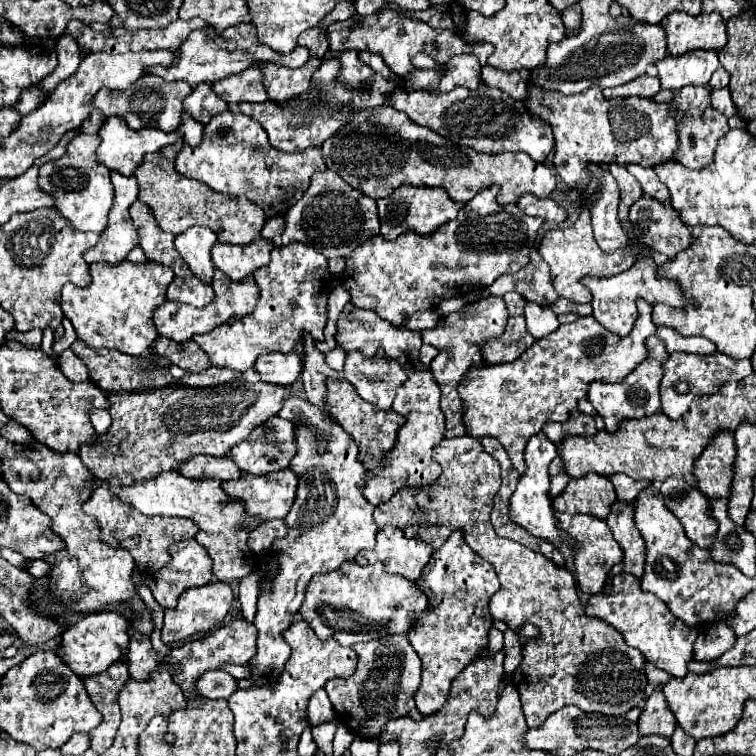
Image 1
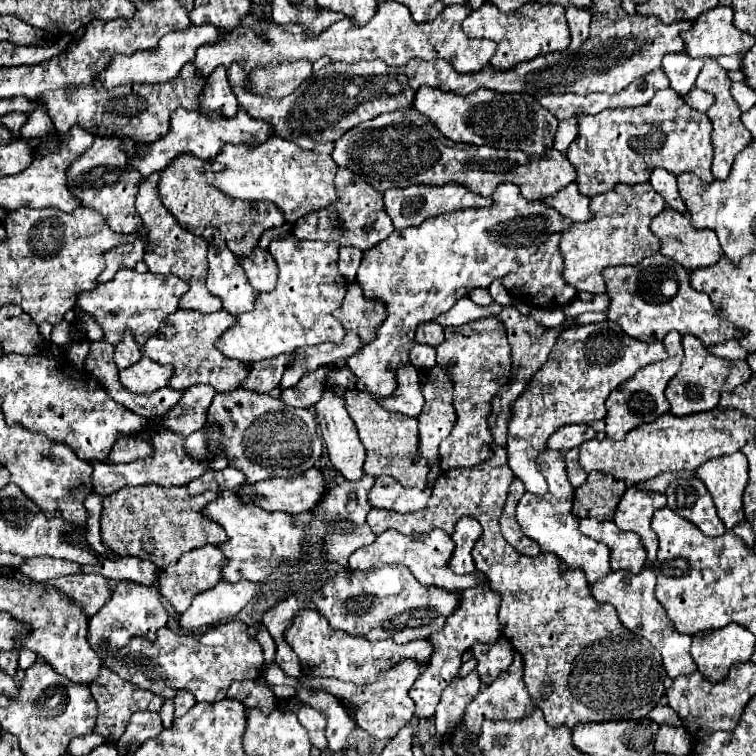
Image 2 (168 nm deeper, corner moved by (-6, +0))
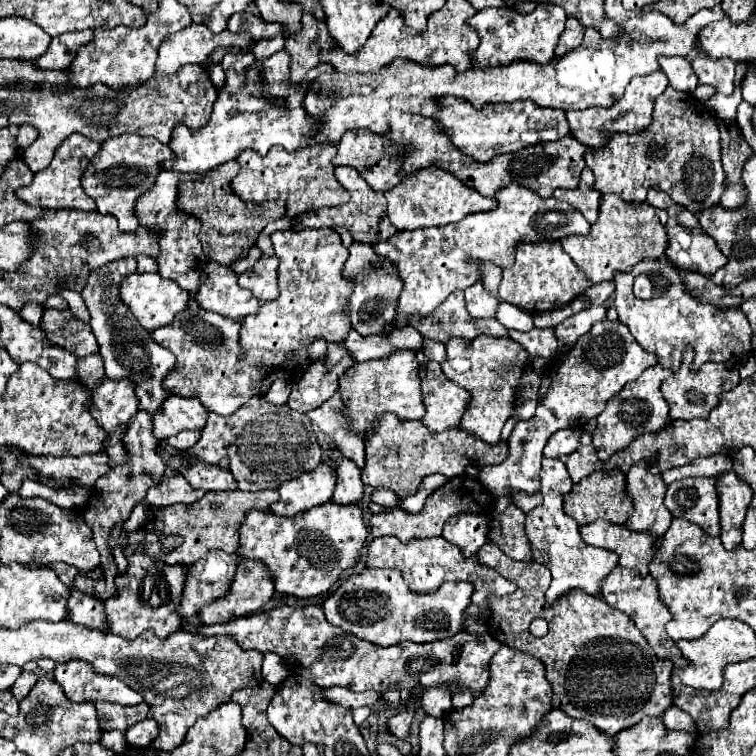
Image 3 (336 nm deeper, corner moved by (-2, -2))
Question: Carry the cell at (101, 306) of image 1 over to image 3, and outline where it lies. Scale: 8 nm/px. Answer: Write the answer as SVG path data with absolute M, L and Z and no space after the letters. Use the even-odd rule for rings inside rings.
M131 274L127 276L127 280L123 280L123 288L121 288L121 300L135 312L135 316L139 318L139 324L153 332L165 324L169 324L177 312L187 308L191 294L187 290L183 290L179 284L161 278L159 274Z

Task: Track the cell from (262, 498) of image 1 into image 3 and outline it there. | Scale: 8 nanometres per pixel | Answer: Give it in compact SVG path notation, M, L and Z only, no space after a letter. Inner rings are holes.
M321 462L315 470L279 486L281 500L271 506L273 514L295 516L313 506L325 504L331 500L333 488L335 488L335 468L327 462Z

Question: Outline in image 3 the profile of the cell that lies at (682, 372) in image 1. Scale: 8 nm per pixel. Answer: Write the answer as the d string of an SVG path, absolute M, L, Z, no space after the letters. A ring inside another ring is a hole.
M687 348L685 356L683 356L681 370L675 372L673 376L669 376L661 386L661 392L663 392L663 396L665 396L665 400L671 408L669 416L673 420L707 418L711 414L711 410L717 406L719 396L741 382L739 370L733 364L715 364L715 362L711 362L711 364L705 364L705 370L699 370L699 372L691 374L691 370L689 370L691 360L693 360L693 352L691 352L691 348Z

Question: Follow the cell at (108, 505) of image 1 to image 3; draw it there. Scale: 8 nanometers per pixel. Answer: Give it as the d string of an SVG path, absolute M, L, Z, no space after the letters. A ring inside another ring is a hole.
M263 490L263 492L207 492L199 502L195 504L173 504L167 508L149 508L145 530L149 532L143 550L149 556L159 556L167 564L193 564L207 556L211 550L223 550L229 554L237 554L239 548L239 526L243 524L249 510L259 512L271 512L271 504L279 500L277 490ZM161 534L181 534L185 536L185 542L175 548L173 552L165 554L163 546L159 544Z

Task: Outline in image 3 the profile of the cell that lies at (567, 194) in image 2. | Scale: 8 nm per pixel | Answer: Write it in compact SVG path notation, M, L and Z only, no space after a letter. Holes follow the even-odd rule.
M589 168L583 170L581 184L575 190L571 190L571 192L559 190L555 196L561 198L561 200L565 200L565 202L569 202L573 208L577 208L591 224L597 220L601 194L597 190L593 190L593 176L591 176Z

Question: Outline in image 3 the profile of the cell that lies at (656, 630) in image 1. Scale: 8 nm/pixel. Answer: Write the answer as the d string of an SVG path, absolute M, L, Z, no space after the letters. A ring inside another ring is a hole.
M617 566L617 568L603 580L603 584L601 584L601 594L603 594L603 600L605 600L609 606L613 606L613 608L625 612L627 616L631 616L631 620L635 620L635 626L643 632L643 636L647 638L649 646L655 650L655 654L657 654L659 658L669 658L669 660L673 660L677 668L685 666L685 660L683 660L679 648L675 646L675 642L673 642L673 640L667 636L667 632L665 632L665 624L671 620L671 612L669 612L669 608L661 602L657 582L655 582L651 576L645 576L645 578L643 578L643 576L639 576L639 572L635 572L635 570L631 570L631 568L621 568L621 566Z

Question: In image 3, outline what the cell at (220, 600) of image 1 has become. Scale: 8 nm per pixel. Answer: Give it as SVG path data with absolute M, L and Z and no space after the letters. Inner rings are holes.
M241 560L233 586L223 600L199 612L203 624L227 624L231 618L247 616L263 608L273 596L273 574L261 560Z

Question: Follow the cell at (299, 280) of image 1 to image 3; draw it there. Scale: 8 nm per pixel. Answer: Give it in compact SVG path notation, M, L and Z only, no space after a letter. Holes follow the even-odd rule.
M319 228L319 230L287 230L287 232L275 232L271 236L273 240L273 250L275 256L281 260L279 264L279 298L275 302L267 302L261 306L259 314L243 318L243 328L241 328L241 348L243 350L253 350L253 348L263 348L263 350L283 350L283 352L293 352L301 350L303 346L309 346L311 340L317 336L323 336L327 342L343 342L351 330L351 320L347 312L349 296L353 294L353 280L347 280L343 276L343 266L347 262L347 248L343 246L341 238L337 232L331 228Z

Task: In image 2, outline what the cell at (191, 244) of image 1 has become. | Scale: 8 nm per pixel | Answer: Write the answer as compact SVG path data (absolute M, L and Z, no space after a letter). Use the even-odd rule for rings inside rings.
M219 234L209 240L207 258L207 288L213 296L219 296L223 300L223 310L233 316L253 310L255 290L249 286L243 268L239 266L233 252L225 246L225 240Z

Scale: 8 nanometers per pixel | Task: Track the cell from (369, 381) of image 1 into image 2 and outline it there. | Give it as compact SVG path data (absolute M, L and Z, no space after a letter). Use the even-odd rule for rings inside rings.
M501 182L493 192L493 204L483 210L459 210L443 214L439 218L427 218L421 226L393 230L389 238L363 252L361 266L357 270L357 282L367 300L379 300L387 308L387 318L377 330L377 340L363 346L351 358L347 366L357 376L355 390L369 392L373 396L391 396L397 390L397 370L409 364L409 352L415 346L415 328L419 322L437 320L439 314L447 312L459 298L467 296L473 288L487 288L493 280L499 280L515 272L521 264L527 264L531 254L539 246L541 234L553 234L567 230L573 222L567 222L559 212L539 202L529 202L519 194L519 188L511 182Z

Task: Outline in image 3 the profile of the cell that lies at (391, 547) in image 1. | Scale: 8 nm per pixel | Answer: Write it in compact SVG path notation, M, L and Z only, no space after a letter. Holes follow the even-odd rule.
M395 536L375 538L369 544L367 566L369 568L393 568L393 570L399 570L403 574L403 580L417 594L435 592L447 580L467 580L467 582L477 586L475 592L473 592L473 604L479 608L483 618L489 618L489 600L487 600L489 596L507 596L507 594L513 594L517 590L517 584L505 580L493 568L479 564L477 554L465 558L463 552L459 550L459 546L443 540L441 536L439 538L413 538L409 542L399 542Z

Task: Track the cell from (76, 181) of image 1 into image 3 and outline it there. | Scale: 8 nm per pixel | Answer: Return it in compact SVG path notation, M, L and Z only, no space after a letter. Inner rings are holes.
M113 136L101 144L101 152L87 166L81 184L85 192L97 202L97 210L101 214L115 216L119 222L119 230L133 232L139 226L139 220L135 216L135 202L155 184L157 174L163 170L163 162L171 160L171 156L175 154L169 146L159 144L159 140L151 140L149 136Z

